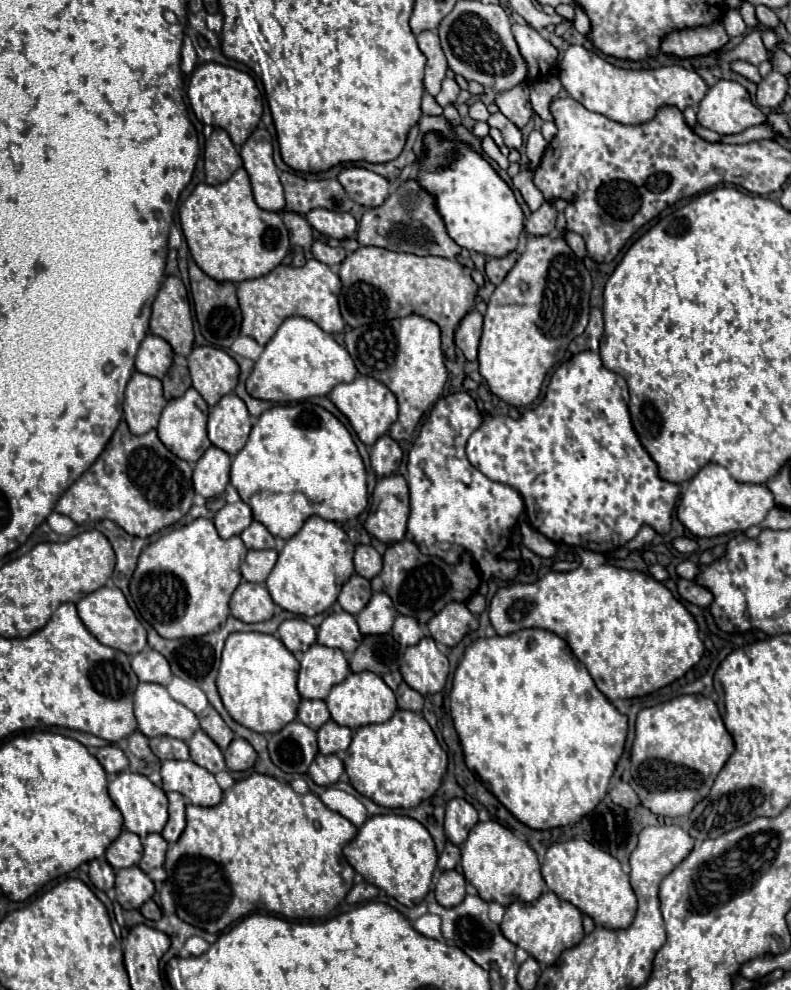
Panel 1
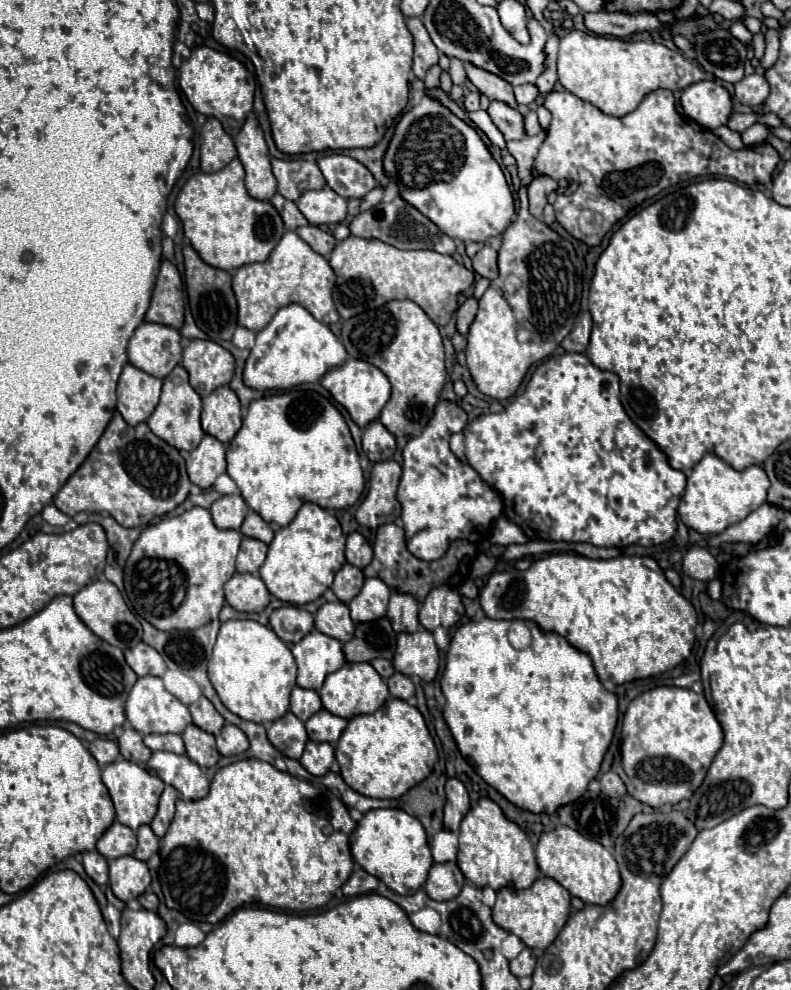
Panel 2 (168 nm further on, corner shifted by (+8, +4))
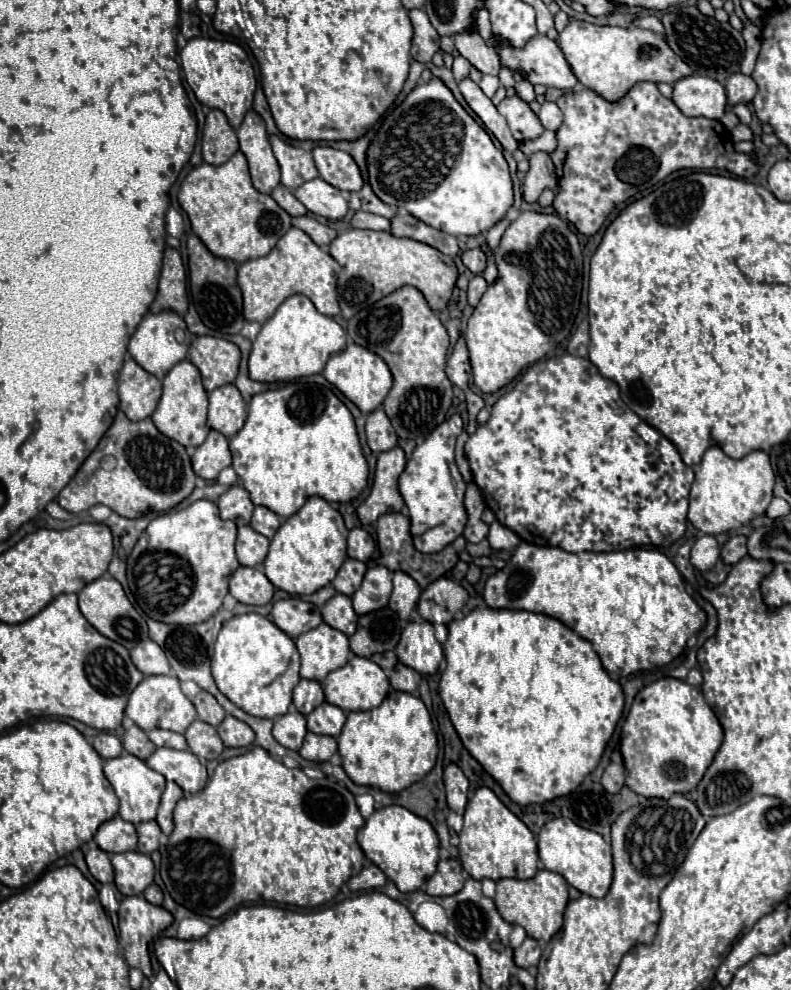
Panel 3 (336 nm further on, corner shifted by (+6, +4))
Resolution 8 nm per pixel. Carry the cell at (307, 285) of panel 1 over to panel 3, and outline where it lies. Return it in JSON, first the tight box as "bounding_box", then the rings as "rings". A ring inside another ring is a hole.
{"bounding_box":[239,228,341,322],"rings":[[[291,228],[277,246],[263,258],[247,260],[239,266],[239,286],[243,292],[243,316],[245,320],[257,320],[265,322],[277,306],[291,294],[305,294],[311,298],[315,308],[325,316],[337,316],[339,304],[337,304],[337,272],[341,266],[333,260],[333,256],[317,246],[303,230]]]}

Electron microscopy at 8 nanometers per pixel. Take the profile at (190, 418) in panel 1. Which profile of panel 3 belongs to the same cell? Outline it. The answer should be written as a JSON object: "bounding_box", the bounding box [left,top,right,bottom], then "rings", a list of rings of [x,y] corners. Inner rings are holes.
{"bounding_box":[153,360,209,448],"rings":[[[183,360],[171,368],[171,372],[163,378],[163,396],[159,406],[153,412],[153,422],[165,436],[177,440],[185,448],[197,448],[203,444],[209,434],[207,426],[207,392],[201,382],[201,372],[189,360]]]}

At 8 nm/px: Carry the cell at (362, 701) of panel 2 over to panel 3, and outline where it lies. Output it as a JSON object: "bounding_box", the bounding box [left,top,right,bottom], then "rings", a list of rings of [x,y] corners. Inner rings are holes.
{"bounding_box":[321,656,391,712],"rings":[[[353,656],[345,666],[329,672],[329,676],[321,682],[321,686],[325,692],[325,700],[333,706],[339,706],[343,712],[377,708],[377,704],[381,704],[381,700],[387,696],[391,688],[385,672],[373,660],[361,656]]]}

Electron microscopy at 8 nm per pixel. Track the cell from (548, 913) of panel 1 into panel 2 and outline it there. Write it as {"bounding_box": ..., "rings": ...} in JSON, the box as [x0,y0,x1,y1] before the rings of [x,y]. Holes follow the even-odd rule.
{"bounding_box":[493,878,571,950],"rings":[[[537,878],[527,890],[501,888],[497,892],[497,902],[493,906],[493,922],[503,930],[519,936],[527,948],[545,950],[561,932],[563,924],[571,916],[571,894],[551,878]]]}

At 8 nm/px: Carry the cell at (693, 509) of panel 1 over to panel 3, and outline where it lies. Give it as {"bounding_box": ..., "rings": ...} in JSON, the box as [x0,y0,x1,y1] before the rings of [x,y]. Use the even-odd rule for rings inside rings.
{"bounding_box":[689,446,773,536],"rings":[[[711,446],[695,470],[689,498],[689,522],[713,536],[741,528],[767,510],[773,498],[773,482],[773,468],[763,450],[753,450],[745,458],[733,460],[719,446]]]}

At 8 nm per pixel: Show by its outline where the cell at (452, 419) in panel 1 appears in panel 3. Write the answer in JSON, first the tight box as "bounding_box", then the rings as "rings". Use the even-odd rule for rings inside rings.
{"bounding_box":[399,414,467,552],"rings":[[[459,414],[447,418],[441,426],[437,426],[423,444],[419,444],[403,474],[399,476],[399,492],[409,508],[411,516],[411,532],[417,544],[417,550],[421,552],[439,552],[445,548],[445,544],[453,542],[457,536],[461,536],[467,514],[461,498],[461,490],[453,482],[451,476],[451,464],[453,464],[453,450],[455,450],[455,440],[463,432],[463,420]]]}

